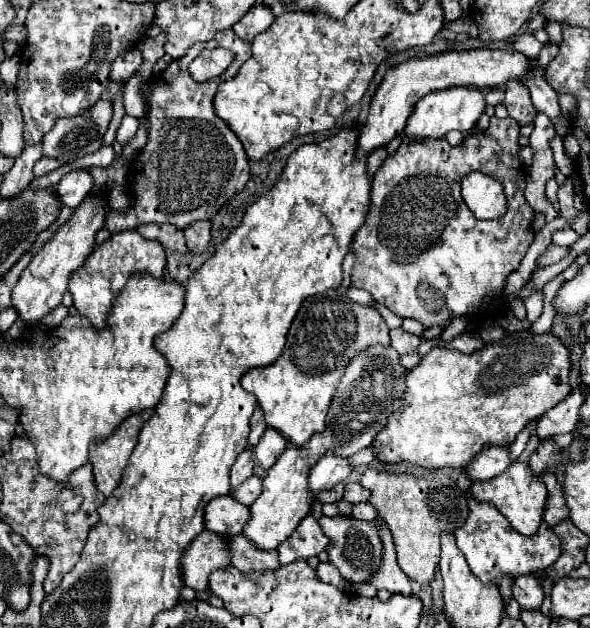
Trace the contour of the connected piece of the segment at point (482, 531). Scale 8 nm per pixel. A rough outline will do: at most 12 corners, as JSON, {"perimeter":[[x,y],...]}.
{"perimeter":[[469,499],[455,531],[479,581],[543,571],[561,553],[545,521],[525,537],[491,503]]}

